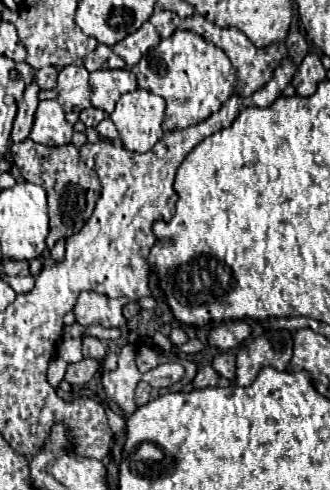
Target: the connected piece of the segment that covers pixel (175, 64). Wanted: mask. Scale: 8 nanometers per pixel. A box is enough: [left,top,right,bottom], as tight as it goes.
[135,29,235,131]

